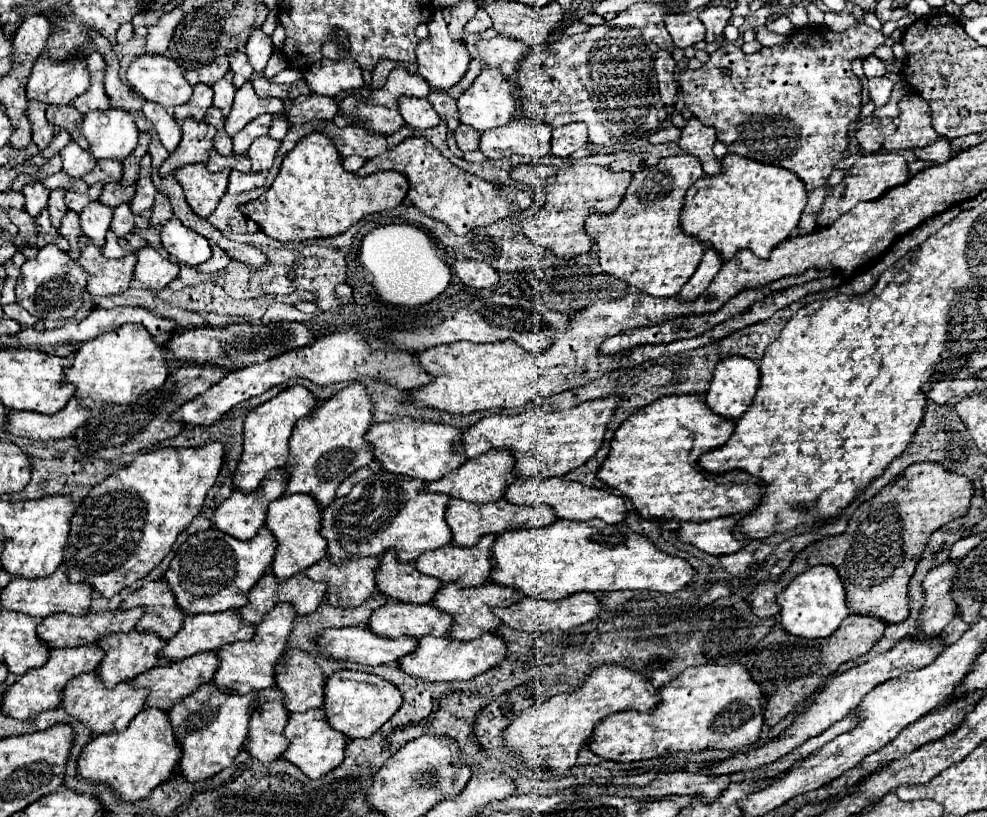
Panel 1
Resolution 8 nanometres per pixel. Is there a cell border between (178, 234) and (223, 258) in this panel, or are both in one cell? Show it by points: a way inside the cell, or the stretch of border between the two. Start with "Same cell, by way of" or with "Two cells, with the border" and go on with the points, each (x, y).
Two cells, with the border (197, 267), (200, 264), (207, 262), (212, 257), (211, 244)

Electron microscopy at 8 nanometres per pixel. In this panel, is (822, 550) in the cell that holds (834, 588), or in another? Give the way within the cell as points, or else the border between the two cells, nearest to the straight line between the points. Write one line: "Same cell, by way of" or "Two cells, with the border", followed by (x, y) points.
Two cells, with the border (779, 595), (802, 572), (806, 572), (806, 570), (814, 566), (830, 565), (836, 568), (842, 582), (844, 582), (847, 603), (853, 613)

